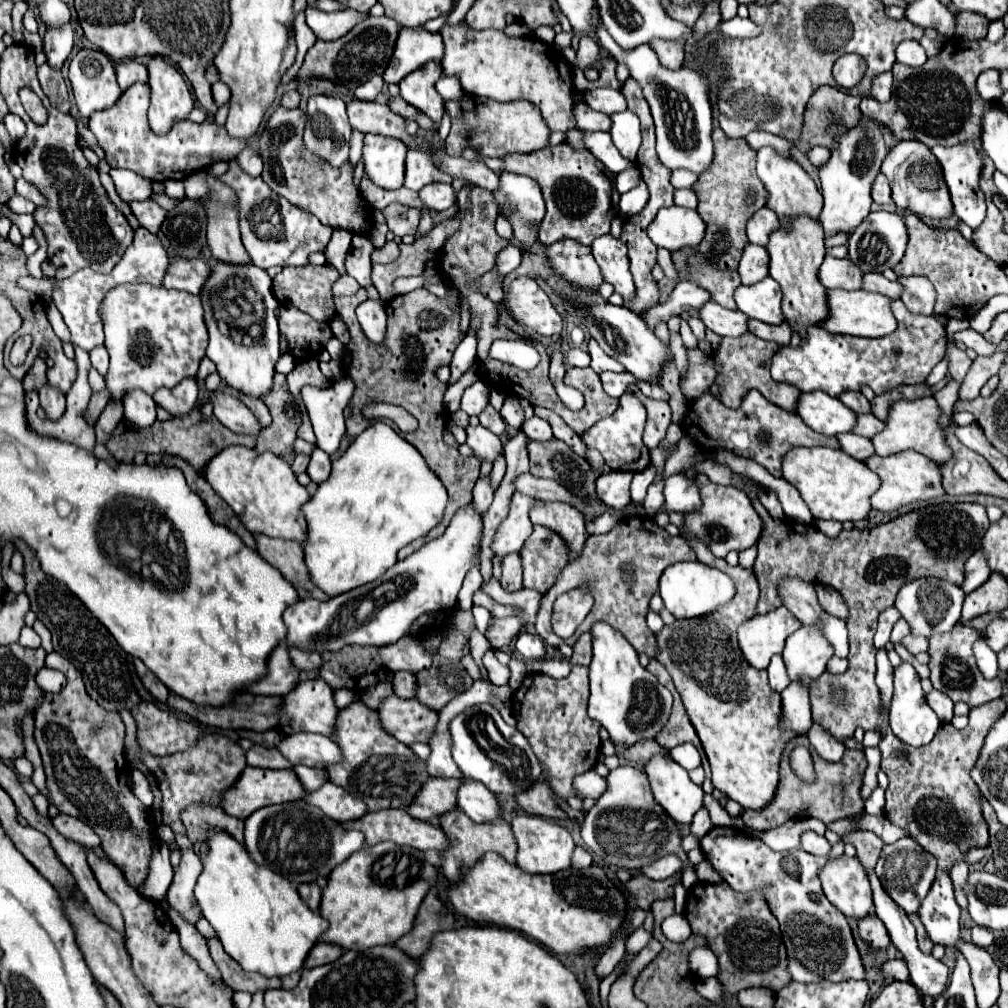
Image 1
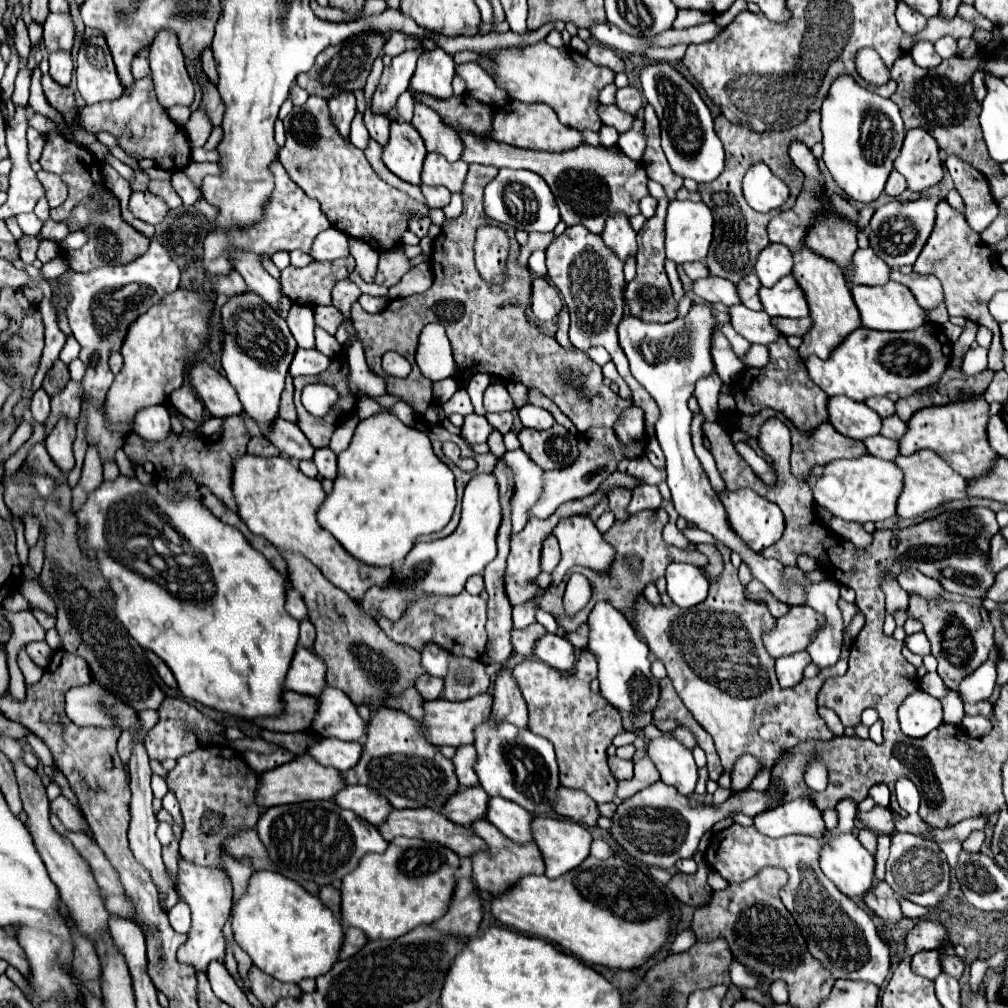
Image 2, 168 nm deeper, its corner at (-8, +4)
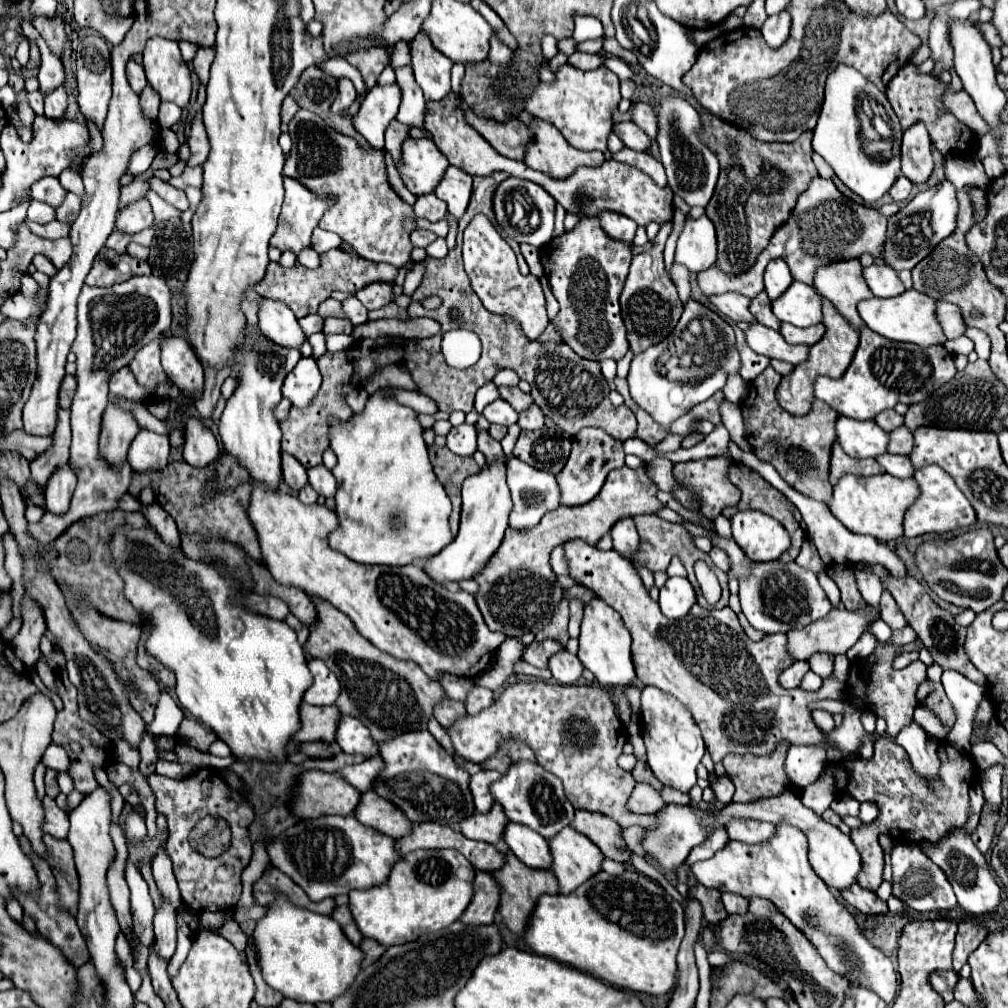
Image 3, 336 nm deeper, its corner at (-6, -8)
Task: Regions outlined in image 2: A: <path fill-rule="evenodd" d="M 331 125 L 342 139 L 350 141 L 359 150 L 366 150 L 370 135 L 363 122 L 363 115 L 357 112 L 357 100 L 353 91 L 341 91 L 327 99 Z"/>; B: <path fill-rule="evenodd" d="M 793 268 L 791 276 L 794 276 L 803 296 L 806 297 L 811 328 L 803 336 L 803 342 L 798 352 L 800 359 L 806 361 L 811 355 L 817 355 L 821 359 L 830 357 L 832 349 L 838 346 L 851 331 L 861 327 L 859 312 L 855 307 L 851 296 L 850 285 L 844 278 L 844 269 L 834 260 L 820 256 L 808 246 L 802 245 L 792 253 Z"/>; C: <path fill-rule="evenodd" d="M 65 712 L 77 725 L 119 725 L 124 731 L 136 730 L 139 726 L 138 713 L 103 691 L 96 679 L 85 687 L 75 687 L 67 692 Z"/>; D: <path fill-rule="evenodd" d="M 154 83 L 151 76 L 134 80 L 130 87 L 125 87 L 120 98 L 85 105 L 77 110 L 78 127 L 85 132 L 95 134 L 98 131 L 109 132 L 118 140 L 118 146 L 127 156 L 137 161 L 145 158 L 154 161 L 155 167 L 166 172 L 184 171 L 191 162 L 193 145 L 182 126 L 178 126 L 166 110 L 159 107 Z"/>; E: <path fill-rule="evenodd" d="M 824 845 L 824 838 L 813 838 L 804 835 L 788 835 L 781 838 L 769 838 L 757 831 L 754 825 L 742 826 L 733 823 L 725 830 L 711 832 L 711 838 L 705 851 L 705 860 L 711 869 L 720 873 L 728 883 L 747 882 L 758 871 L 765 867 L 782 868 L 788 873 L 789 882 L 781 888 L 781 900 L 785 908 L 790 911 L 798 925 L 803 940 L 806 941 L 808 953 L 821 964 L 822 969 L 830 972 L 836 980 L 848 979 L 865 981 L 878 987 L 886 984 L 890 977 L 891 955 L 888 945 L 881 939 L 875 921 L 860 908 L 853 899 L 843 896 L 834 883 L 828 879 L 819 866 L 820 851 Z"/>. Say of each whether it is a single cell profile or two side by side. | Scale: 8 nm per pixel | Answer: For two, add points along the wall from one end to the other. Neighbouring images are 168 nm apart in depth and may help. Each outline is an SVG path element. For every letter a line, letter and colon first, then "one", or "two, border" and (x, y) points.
A: two, border (357, 112), (349, 124), (349, 140)
B: one
C: one
D: one
E: one

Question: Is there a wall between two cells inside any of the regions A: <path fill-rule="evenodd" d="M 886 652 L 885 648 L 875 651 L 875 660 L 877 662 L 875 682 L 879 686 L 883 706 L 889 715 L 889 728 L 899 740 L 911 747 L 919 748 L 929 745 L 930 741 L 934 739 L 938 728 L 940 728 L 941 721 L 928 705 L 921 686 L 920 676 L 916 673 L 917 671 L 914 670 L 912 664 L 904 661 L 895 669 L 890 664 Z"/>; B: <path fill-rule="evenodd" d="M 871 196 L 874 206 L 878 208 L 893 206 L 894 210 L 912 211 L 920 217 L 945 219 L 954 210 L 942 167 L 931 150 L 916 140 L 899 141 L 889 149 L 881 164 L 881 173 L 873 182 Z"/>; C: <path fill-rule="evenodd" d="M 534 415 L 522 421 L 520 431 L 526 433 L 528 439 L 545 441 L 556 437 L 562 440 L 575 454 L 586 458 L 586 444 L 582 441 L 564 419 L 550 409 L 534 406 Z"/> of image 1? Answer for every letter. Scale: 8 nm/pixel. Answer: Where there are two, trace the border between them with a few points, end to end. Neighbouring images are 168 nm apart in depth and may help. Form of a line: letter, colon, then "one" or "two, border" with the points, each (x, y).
A: two, border (894, 668), (892, 671), (892, 695), (888, 704), (888, 711)
B: two, border (880, 173), (888, 181), (893, 205)
C: two, border (534, 415), (542, 417), (549, 423), (553, 436)

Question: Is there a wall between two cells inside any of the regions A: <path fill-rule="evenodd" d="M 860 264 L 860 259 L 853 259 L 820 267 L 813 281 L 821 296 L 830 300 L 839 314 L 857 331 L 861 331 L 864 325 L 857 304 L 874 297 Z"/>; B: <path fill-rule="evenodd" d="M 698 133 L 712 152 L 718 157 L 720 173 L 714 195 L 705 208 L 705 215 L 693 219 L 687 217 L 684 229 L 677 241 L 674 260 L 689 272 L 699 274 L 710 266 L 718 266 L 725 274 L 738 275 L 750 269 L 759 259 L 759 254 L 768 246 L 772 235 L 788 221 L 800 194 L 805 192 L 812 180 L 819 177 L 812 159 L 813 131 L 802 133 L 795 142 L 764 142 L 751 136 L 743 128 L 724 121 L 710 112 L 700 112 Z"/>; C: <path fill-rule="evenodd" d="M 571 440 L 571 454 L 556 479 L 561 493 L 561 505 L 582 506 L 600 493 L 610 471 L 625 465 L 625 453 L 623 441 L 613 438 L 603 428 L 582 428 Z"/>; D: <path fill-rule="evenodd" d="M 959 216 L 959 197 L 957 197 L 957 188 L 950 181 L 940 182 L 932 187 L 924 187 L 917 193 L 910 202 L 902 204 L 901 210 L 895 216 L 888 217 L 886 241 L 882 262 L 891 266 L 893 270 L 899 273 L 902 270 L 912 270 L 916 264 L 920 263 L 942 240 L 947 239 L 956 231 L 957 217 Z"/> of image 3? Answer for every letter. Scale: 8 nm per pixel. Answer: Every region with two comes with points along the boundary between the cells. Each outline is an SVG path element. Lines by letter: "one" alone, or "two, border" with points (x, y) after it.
A: one
B: two, border (704, 215), (712, 222), (715, 229), (717, 250), (715, 264)
C: one
D: one

